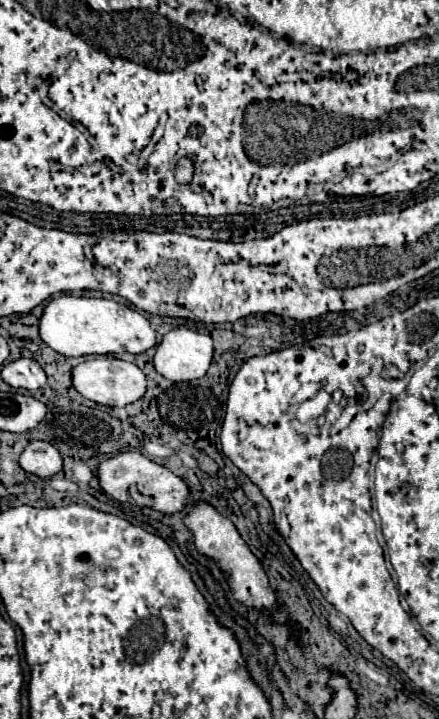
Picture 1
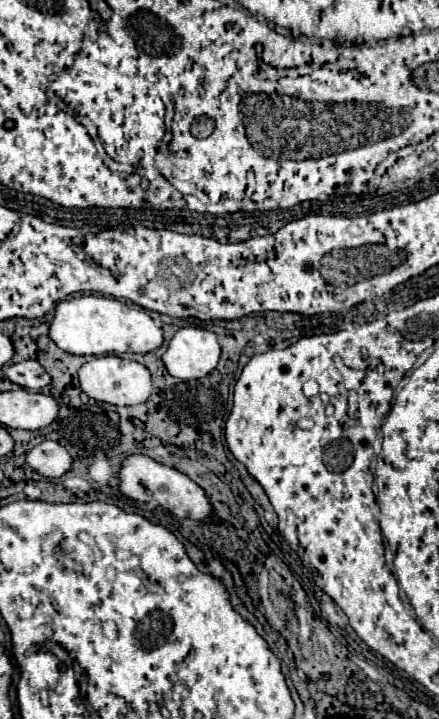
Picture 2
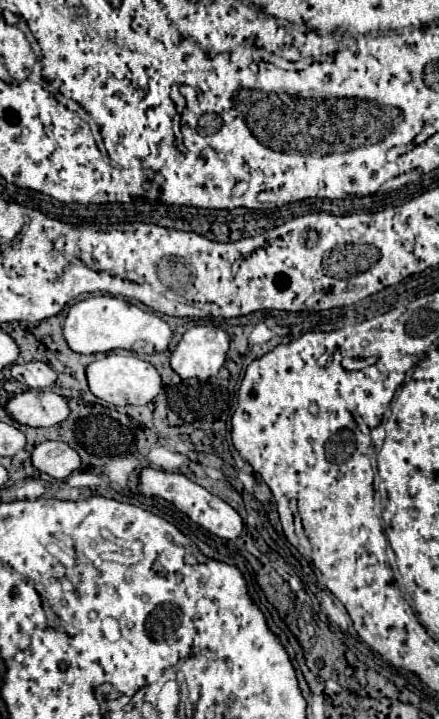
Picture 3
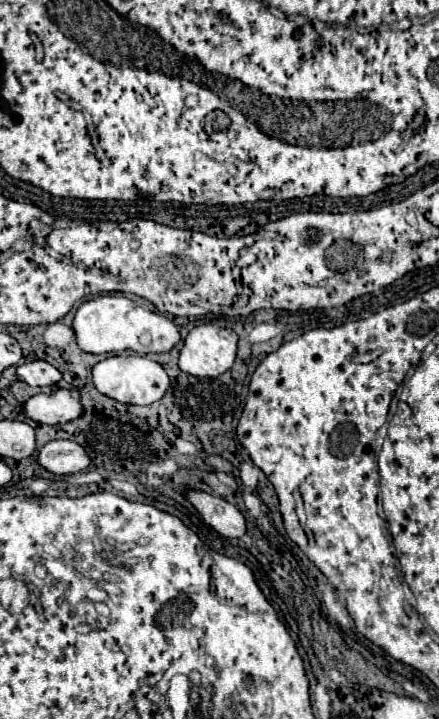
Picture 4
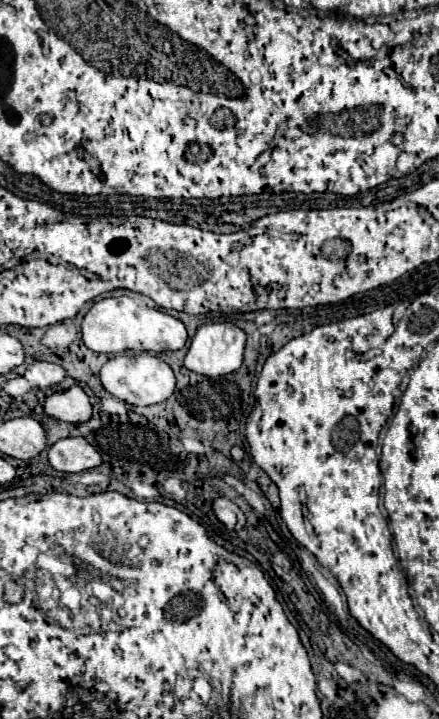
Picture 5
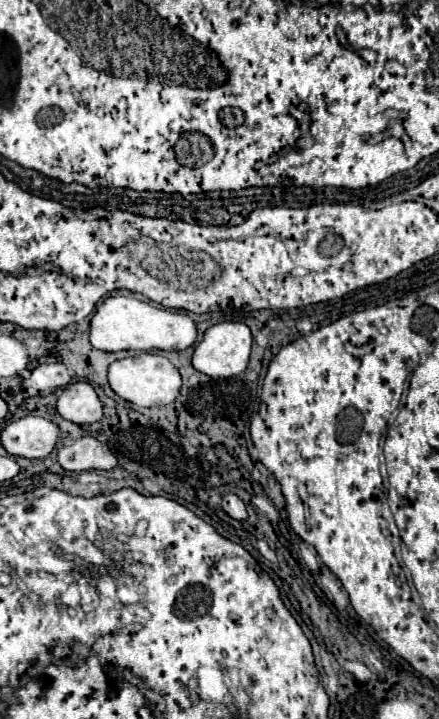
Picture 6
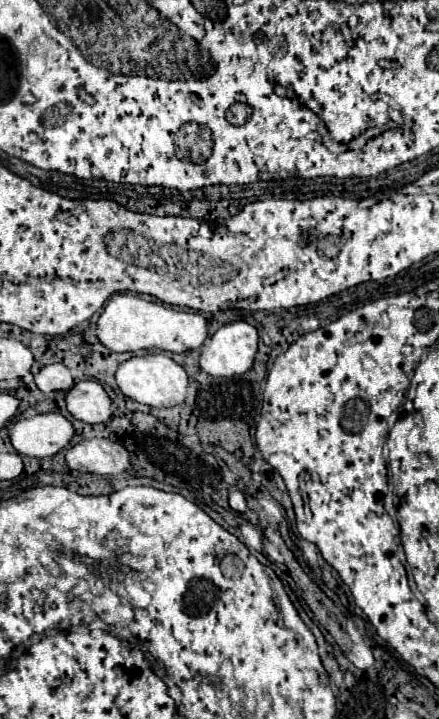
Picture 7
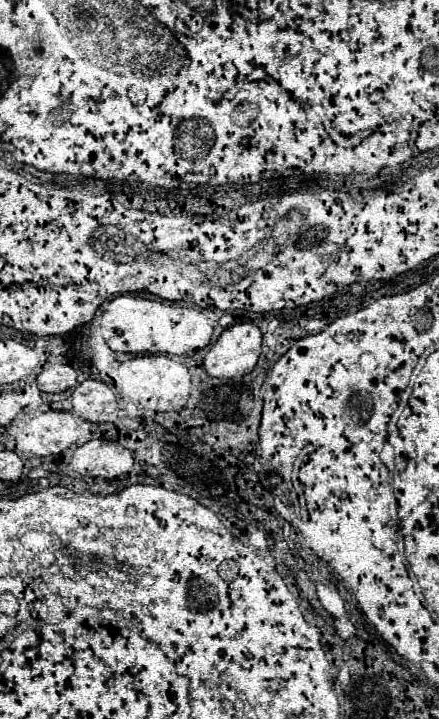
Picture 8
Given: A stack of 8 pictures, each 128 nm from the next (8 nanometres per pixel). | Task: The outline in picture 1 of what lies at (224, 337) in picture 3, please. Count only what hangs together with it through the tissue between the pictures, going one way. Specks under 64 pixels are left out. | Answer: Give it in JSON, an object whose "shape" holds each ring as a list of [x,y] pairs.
{"shape":[[[176,328],[164,334],[154,356],[154,366],[172,382],[190,382],[206,374],[212,364],[212,354],[214,344],[208,334]]]}

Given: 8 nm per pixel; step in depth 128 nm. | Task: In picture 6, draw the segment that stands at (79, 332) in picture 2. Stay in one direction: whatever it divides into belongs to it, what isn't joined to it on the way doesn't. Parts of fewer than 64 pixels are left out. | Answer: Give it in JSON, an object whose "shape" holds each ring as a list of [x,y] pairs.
{"shape":[[[110,296],[96,310],[90,322],[90,342],[98,350],[186,350],[196,344],[196,322],[186,314],[174,314],[162,306],[134,296]]]}

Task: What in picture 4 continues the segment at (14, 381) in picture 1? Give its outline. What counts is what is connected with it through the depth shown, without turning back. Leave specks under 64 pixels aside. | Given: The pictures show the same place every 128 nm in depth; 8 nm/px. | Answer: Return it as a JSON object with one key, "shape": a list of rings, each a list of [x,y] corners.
{"shape":[[[34,360],[18,366],[16,370],[18,380],[26,382],[28,386],[52,386],[62,380],[62,374],[44,360]]]}

